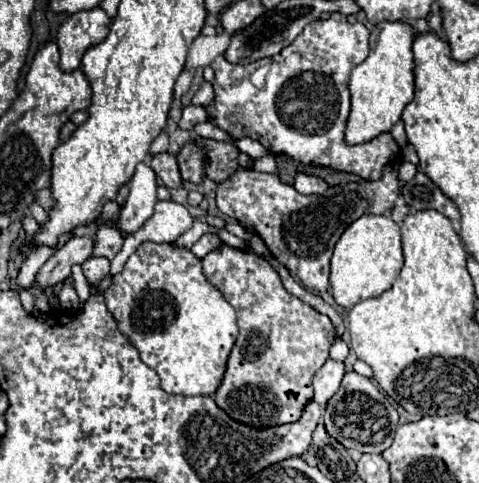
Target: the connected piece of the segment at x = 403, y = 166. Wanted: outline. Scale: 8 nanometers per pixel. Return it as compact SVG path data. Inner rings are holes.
M402 161L402 163L398 165L398 179L400 179L402 183L410 181L414 175L416 175L416 165L412 165L412 163L408 163L408 161Z

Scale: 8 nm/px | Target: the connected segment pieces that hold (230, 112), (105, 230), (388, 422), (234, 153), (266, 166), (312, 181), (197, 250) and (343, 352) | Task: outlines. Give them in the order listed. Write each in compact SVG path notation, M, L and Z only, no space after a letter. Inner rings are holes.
M332 13L326 21L312 21L304 27L304 31L286 45L278 55L264 58L250 65L232 65L222 55L212 61L212 69L216 73L214 91L216 101L206 107L210 121L218 127L238 137L258 139L270 153L290 155L292 159L304 165L320 165L332 167L346 173L356 173L362 179L380 179L382 169L388 163L400 159L400 147L396 145L390 133L380 135L380 141L368 141L362 145L348 145L344 141L344 129L348 121L348 79L352 67L362 63L368 57L368 29L362 23L350 25L344 15Z
M100 227L100 231L96 233L96 245L94 245L94 255L96 257L108 257L112 259L124 243L124 237L120 235L118 229L112 227Z
M350 371L344 375L340 389L326 405L324 427L346 449L358 449L360 453L382 453L394 441L394 431L398 423L398 411L392 405L392 399L386 393L380 393L370 379Z
M198 137L196 139L198 143L202 143L208 151L208 167L206 167L206 173L212 181L220 183L224 179L228 179L236 167L238 167L238 149L230 143L220 143L220 141L212 141L212 139L202 139Z
M266 155L266 157L260 157L260 159L254 159L250 169L254 171L264 171L264 173L276 173L276 161L272 155Z
M298 173L294 177L294 189L298 193L310 195L310 193L324 193L328 189L328 183L316 175L306 175L306 173Z
M210 235L210 241L208 241L208 239L200 239L200 241L198 241L190 251L192 251L196 257L202 259L206 253L210 253L210 251L216 249L216 247L220 247L220 243L222 243L220 239L216 239L216 237L212 239L212 235Z
M338 337L332 347L330 347L330 359L336 359L336 361L344 361L348 355L348 345Z

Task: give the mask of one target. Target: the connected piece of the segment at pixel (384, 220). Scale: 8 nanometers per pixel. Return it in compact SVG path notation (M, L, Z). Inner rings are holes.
M362 215L356 219L338 239L330 265L330 285L332 297L344 309L352 309L356 303L380 297L388 291L402 269L402 243L400 225L396 225L386 215Z

